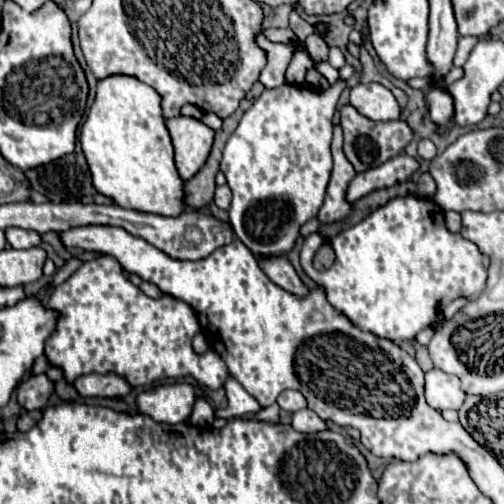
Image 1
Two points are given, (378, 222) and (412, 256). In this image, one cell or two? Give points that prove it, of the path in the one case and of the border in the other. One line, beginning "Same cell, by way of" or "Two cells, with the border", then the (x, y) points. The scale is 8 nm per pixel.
Same cell, by way of (391, 240)

